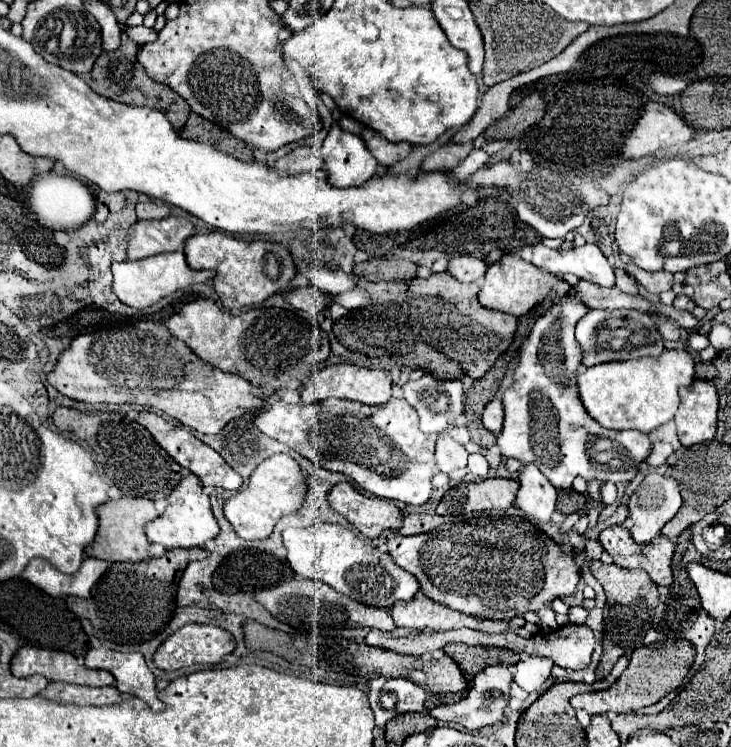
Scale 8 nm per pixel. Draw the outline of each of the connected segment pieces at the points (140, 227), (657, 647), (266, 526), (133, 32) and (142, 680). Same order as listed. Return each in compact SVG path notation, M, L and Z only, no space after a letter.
M186 217L138 221L128 231L128 259L144 259L166 251L184 251L184 243L192 235L196 235L196 227Z
M668 639L668 641L658 641L652 645L642 645L634 649L634 653L630 655L630 667L620 675L620 679L610 689L576 695L572 697L570 703L574 709L586 709L590 715L636 713L638 709L654 705L668 693L680 689L684 685L686 675L690 673L694 655L696 655L696 649L688 639Z
M278 453L262 461L256 471L250 475L250 485L238 495L230 497L224 505L224 515L234 527L234 531L248 541L268 539L278 519L298 511L306 499L306 477L300 471L300 465L286 453Z
M138 25L138 27L128 27L126 31L138 45L146 45L146 43L152 43L156 39L156 31L154 29L148 29L144 25Z
M104 647L86 653L86 667L106 669L116 677L116 689L130 693L150 705L152 711L164 711L166 705L158 699L156 681L142 653L120 653Z

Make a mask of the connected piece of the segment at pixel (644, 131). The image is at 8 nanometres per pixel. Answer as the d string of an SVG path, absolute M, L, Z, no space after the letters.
M648 101L640 111L638 123L624 137L620 151L624 159L638 159L652 155L658 149L692 141L694 135L696 127L678 117L670 107Z

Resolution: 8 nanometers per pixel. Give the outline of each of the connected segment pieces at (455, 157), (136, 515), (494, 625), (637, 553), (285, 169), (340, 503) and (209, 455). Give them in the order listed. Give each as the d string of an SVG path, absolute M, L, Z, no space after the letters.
M446 143L440 149L436 149L432 155L428 155L422 163L422 171L434 171L434 169L452 169L460 165L468 153L474 149L474 143Z
M122 497L116 501L104 503L98 511L98 535L90 547L86 547L86 555L104 561L148 561L150 555L150 541L146 537L144 525L158 517L158 511L150 499L138 497Z
M422 591L412 601L400 601L390 611L394 623L398 627L410 627L410 629L432 629L432 631L448 631L448 629L480 629L490 633L500 633L508 629L522 627L526 621L524 617L514 617L510 621L492 621L482 617L472 617L460 611L454 611L450 607L444 607L432 599L428 599Z
M612 525L600 533L602 547L612 555L614 563L626 569L644 569L658 585L672 585L672 553L674 543L658 535L652 543L640 545L630 539L630 531L624 525Z
M298 147L294 151L290 151L286 157L276 161L276 169L280 173L302 173L302 171L314 171L314 169L322 169L324 161L318 153L318 149L314 147Z
M346 481L332 487L328 503L370 539L376 539L386 529L398 531L402 527L402 511L394 503L366 497Z
M140 413L136 417L136 421L140 425L144 425L152 437L160 443L160 447L164 447L164 451L174 457L182 467L186 467L188 471L192 471L200 481L202 485L206 487L222 487L222 489L240 489L242 487L242 479L240 479L240 473L236 473L224 459L220 453L216 453L212 447L208 447L206 443L202 443L200 439L196 439L186 427L182 425L174 425L170 421L164 421L164 417L156 415L156 413Z

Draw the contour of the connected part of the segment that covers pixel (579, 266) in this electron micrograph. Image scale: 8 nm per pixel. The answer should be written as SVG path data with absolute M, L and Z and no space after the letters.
M534 245L532 263L556 277L574 273L580 279L592 281L602 287L614 285L614 269L602 255L598 245L582 245L576 249L548 249L546 245Z

